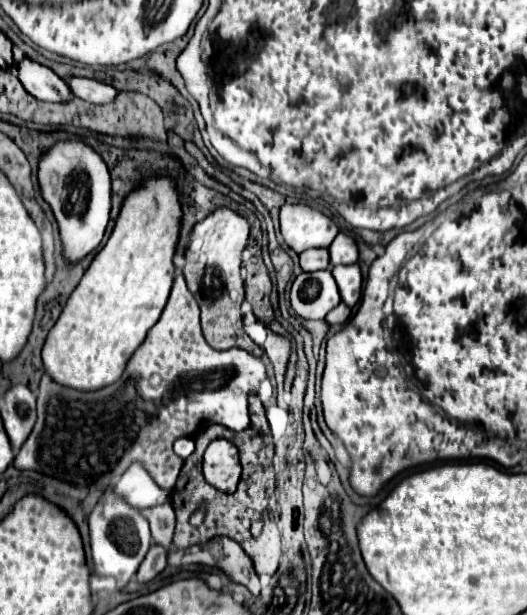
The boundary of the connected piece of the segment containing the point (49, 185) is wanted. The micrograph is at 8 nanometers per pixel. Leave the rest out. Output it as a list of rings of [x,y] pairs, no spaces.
[[[64,140],[54,144],[40,160],[38,182],[44,200],[52,206],[60,226],[64,256],[72,262],[92,252],[106,230],[110,214],[110,174],[104,160],[86,144]]]

